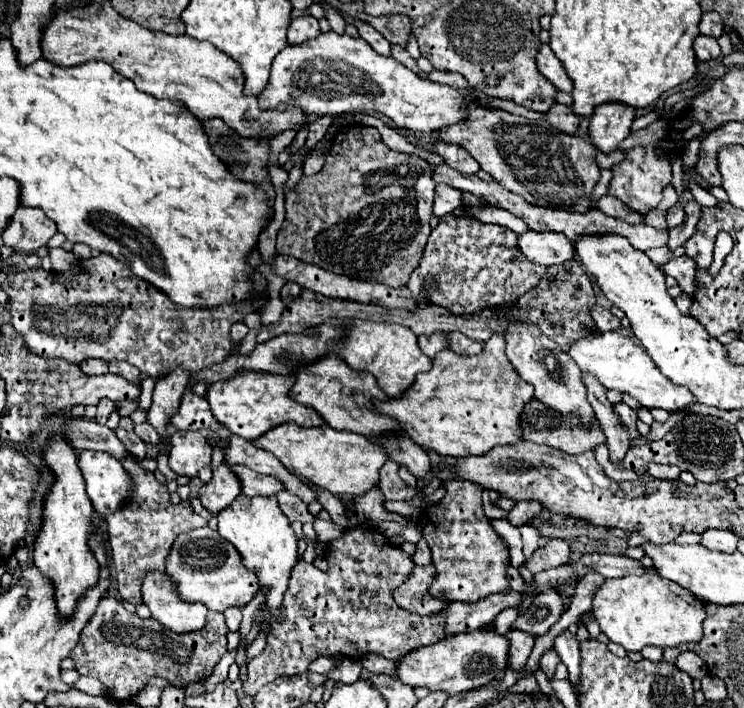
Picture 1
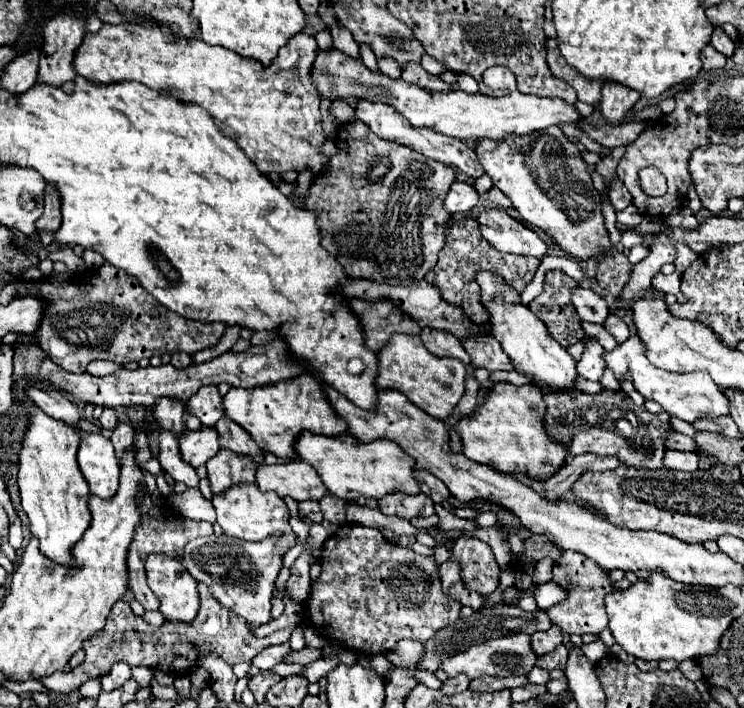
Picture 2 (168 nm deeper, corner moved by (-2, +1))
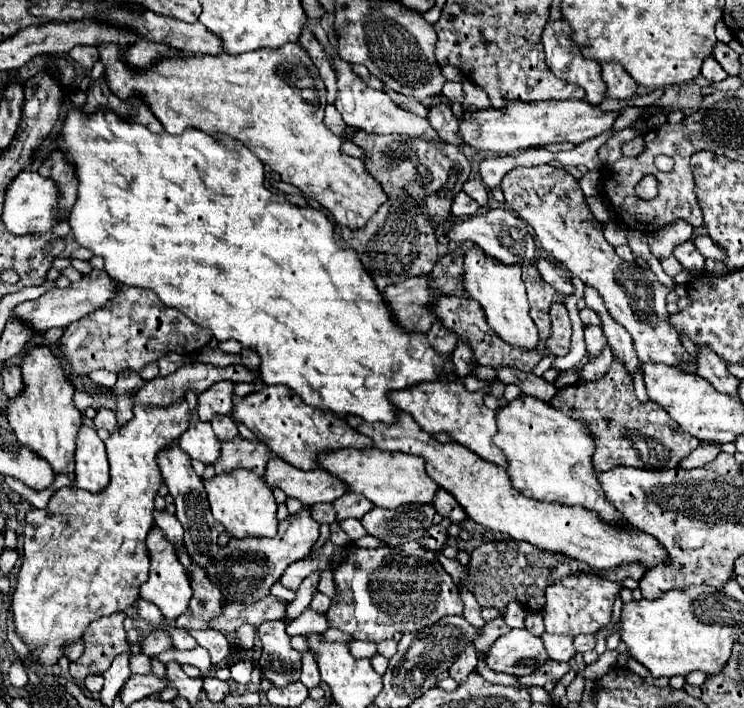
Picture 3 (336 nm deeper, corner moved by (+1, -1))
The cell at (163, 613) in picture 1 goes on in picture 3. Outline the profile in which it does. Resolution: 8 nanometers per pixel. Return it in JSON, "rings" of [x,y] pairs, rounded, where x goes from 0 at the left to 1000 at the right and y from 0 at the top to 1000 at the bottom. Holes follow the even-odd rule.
{"rings":[[[207,744],[199,753],[196,761],[196,773],[199,773],[199,784],[202,784],[202,812],[199,821],[188,826],[188,843],[194,843],[196,849],[204,849],[210,857],[215,857],[215,863],[220,866],[223,874],[234,877],[242,869],[247,869],[255,857],[255,846],[258,846],[258,829],[253,821],[253,812],[245,801],[245,795],[239,792],[237,778],[231,775],[231,770],[220,761],[220,753]]]}

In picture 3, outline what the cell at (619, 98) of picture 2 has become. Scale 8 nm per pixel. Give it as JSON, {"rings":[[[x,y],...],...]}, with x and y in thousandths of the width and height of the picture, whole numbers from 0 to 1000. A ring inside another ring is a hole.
{"rings":[[[812,89],[809,92],[809,112],[815,117],[815,134],[817,140],[847,140],[852,137],[858,117],[852,112],[844,112],[841,100],[833,100],[828,89]]]}

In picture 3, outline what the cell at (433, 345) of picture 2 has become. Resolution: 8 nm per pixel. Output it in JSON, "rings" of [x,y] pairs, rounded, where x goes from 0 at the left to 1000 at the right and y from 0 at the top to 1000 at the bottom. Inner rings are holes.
{"rings":[[[591,453],[581,456],[581,462],[573,470],[573,476],[575,476],[578,487],[583,490],[583,496],[591,499],[591,501],[608,501],[610,493],[613,493],[613,484],[616,484],[613,473],[608,473],[605,468],[599,468]]]}

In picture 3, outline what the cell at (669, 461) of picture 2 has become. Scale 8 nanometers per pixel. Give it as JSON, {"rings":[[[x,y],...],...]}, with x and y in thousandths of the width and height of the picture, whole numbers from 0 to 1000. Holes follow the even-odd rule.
{"rings":[[[938,631],[933,634],[925,645],[914,651],[914,662],[933,662],[933,660],[946,660],[946,654],[954,654],[962,643],[968,640],[968,631]]]}

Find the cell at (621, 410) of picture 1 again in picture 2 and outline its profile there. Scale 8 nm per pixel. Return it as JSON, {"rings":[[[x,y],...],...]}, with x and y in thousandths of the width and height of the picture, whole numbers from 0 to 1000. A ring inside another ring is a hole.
{"rings":[[[810,549],[802,558],[776,552],[776,561],[767,561],[767,555],[735,555],[733,569],[735,612],[746,623],[762,626],[767,643],[800,640],[813,645],[829,645],[848,660],[891,662],[891,645],[897,637],[894,614],[905,609],[899,597],[899,583],[888,581],[886,586],[878,586],[867,575],[859,578],[856,572],[848,572],[848,561],[843,561],[837,552],[824,549]]]}

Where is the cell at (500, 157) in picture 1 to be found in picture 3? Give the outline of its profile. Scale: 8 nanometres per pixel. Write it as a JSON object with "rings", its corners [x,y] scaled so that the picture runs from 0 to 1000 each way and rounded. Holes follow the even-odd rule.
{"rings":[[[739,230],[731,233],[720,233],[720,236],[694,236],[688,242],[683,242],[672,258],[672,267],[680,278],[683,292],[707,315],[712,315],[720,326],[723,340],[728,343],[728,349],[750,369],[755,371],[761,380],[769,383],[769,388],[780,391],[785,397],[785,403],[798,405],[806,419],[812,422],[812,431],[817,436],[817,442],[823,445],[823,451],[828,451],[847,473],[858,499],[858,507],[863,513],[868,510],[879,510],[879,513],[895,513],[895,516],[909,516],[911,507],[927,507],[927,501],[922,499],[922,493],[917,490],[911,470],[906,468],[906,462],[898,456],[898,439],[895,439],[895,417],[901,414],[892,403],[884,400],[882,388],[874,380],[866,377],[855,377],[852,371],[844,371],[839,366],[833,366],[825,355],[825,349],[812,338],[809,332],[809,318],[806,312],[798,306],[798,301],[793,298],[788,278],[777,261],[777,253],[772,247],[766,247],[761,239],[755,236],[745,236]]]}

